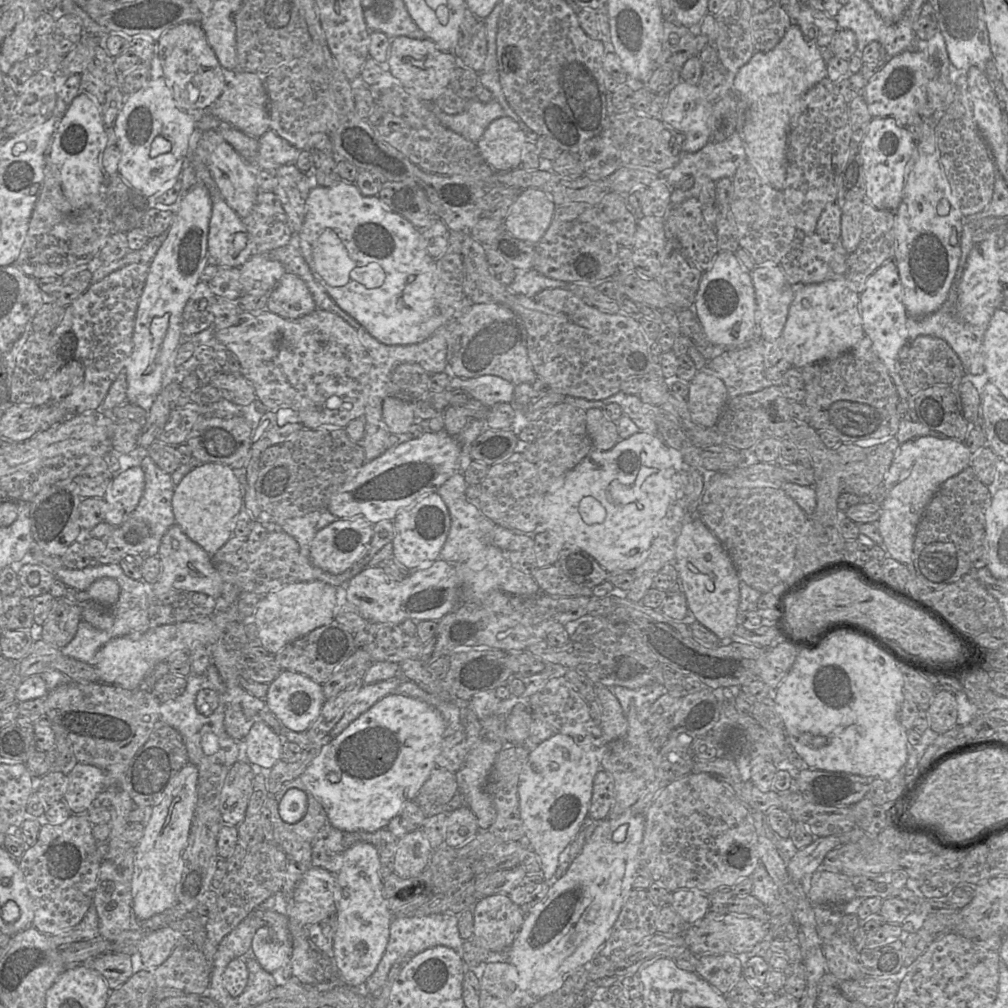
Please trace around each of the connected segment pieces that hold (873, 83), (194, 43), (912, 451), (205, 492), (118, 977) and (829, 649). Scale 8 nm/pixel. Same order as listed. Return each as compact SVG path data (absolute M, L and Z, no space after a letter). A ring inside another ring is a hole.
M905 51L889 57L861 94L873 118L893 117L900 126L907 126L914 119L937 119L956 99L956 85L951 81L940 81L922 51Z
M181 23L166 31L157 40L157 57L163 68L165 82L177 107L182 110L208 111L223 92L228 75L233 74L233 71L222 68L204 31L197 23Z
M923 436L900 444L883 481L885 498L876 522L887 556L906 565L912 562L917 525L927 504L939 487L969 466L971 460L964 441Z
M205 463L189 472L175 488L172 508L176 524L209 555L214 555L233 536L235 521L243 508L243 486L227 465Z
M105 953L82 965L99 972L107 982L110 990L124 984L133 974L131 957L125 953Z
M839 630L815 650L800 649L792 668L773 691L772 697L790 744L811 769L888 780L907 761L907 729L899 720L899 711L904 700L903 677L898 663L867 638ZM803 733L823 736L826 743L820 748L805 745L799 741Z

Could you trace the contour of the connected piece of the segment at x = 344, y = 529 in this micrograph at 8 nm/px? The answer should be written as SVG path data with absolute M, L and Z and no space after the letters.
M363 518L338 519L315 535L310 560L328 573L341 574L364 555L373 533L373 525Z

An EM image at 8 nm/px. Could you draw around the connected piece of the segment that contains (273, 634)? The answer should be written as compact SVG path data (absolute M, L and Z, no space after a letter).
M316 580L287 584L264 595L253 616L262 647L276 654L290 642L329 624L336 615L336 591L336 587Z

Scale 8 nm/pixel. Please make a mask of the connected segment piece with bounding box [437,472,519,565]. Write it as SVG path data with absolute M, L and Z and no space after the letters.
M456 472L437 489L437 493L448 508L451 519L450 531L439 558L451 565L457 561L467 560L482 549L485 544L492 544L506 552L514 533L519 533L499 526L485 516L478 508L477 499L468 499L466 497L465 490L467 486L463 473Z

